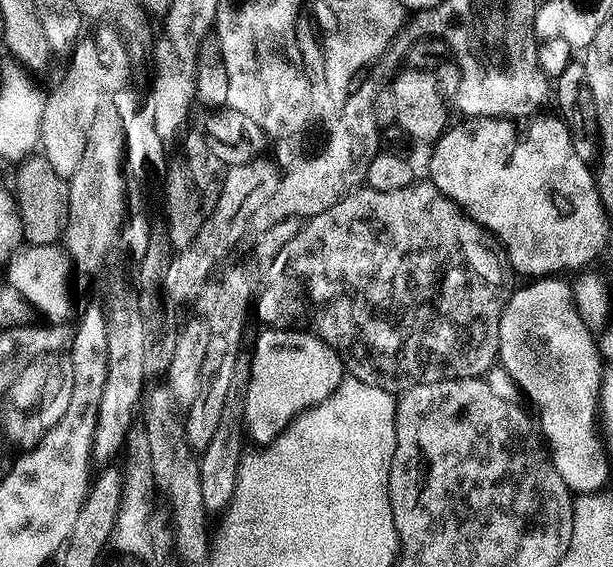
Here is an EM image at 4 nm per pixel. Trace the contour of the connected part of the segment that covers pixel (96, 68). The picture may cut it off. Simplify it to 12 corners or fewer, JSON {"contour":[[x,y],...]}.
{"contour":[[120,32],[72,49],[41,105],[40,151],[55,174],[79,167],[101,88],[131,77]]}

